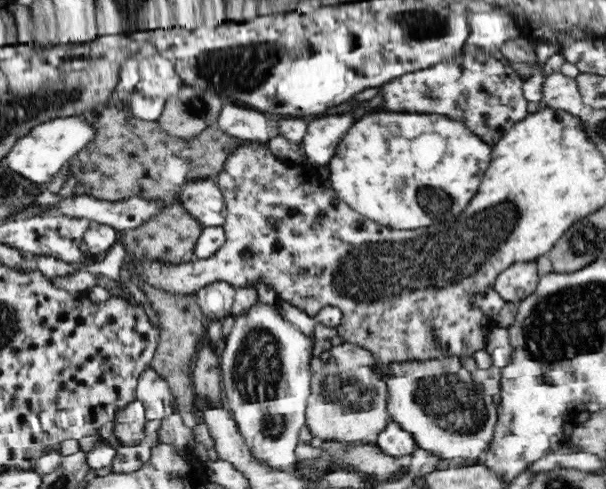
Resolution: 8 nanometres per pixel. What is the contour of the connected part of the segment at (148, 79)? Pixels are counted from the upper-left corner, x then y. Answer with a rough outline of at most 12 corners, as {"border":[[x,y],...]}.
{"border":[[156,54],[142,63],[142,95],[178,95],[174,63]]}

